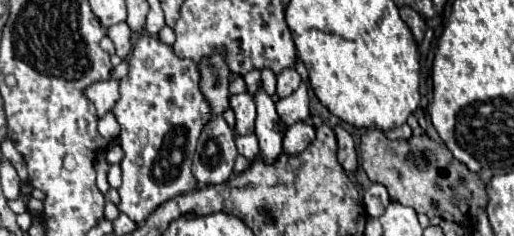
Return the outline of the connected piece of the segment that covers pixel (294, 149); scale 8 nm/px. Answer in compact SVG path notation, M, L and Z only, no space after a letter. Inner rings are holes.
M297 122L285 130L283 150L289 156L301 154L315 140L315 128L309 122Z

